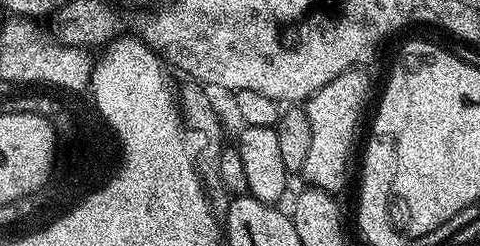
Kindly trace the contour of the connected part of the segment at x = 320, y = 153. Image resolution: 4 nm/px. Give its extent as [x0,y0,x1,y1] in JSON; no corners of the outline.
[300,69,369,193]

